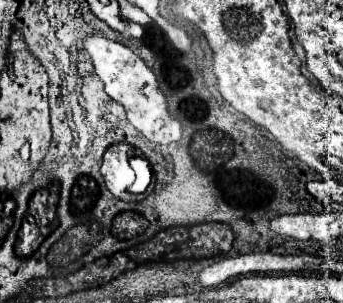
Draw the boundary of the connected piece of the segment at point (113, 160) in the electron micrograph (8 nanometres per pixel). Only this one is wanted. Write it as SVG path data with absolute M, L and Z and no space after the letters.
M115 143L111 145L103 155L101 175L105 179L107 189L121 201L141 201L143 195L131 195L127 189L135 181L135 171L129 165L131 157L141 155L139 149L127 145L127 143Z

